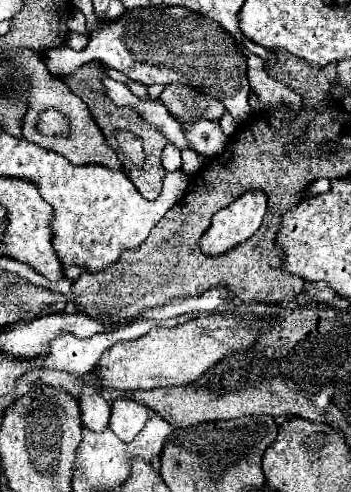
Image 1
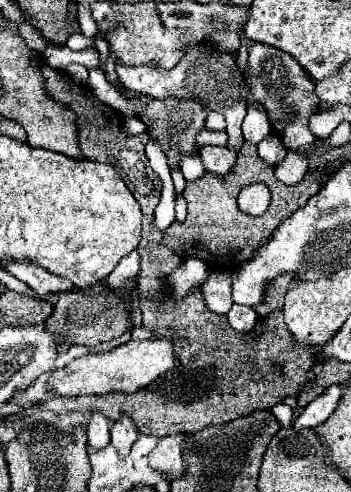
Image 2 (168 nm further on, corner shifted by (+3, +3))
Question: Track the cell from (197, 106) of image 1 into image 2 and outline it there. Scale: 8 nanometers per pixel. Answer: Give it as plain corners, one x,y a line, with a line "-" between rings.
165,98
165,100
149,100
145,104
141,120
149,126
149,130
151,130
149,134
153,134
161,142
165,154
169,156
169,166
177,166
179,156
183,152
197,150
195,136
205,126
207,114
209,114
209,110
205,106
201,106
199,102
195,102
195,100
189,100
189,98

